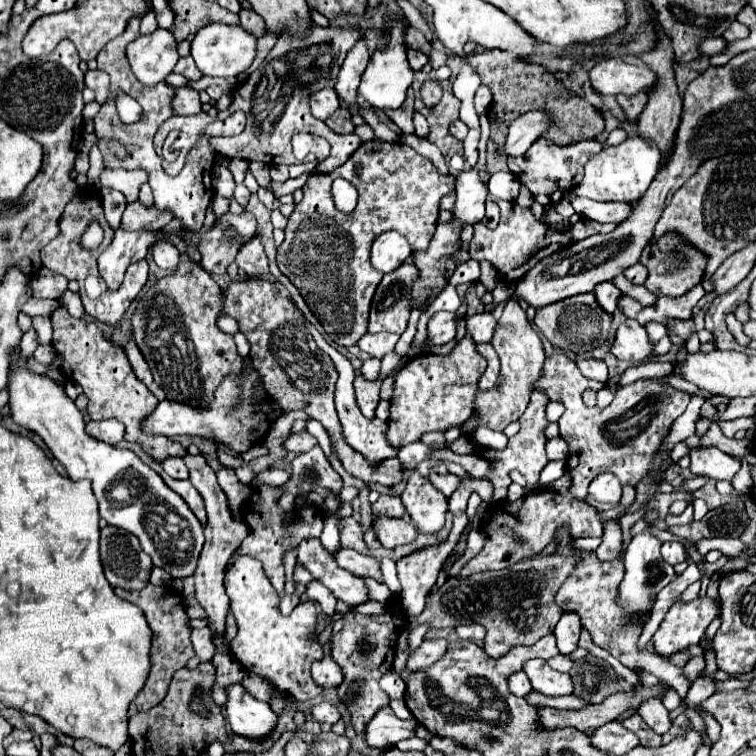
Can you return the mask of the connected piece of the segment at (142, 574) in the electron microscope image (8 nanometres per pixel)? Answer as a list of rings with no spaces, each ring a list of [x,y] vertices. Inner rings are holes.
[[[106,525],[100,531],[100,559],[112,587],[140,591],[148,585],[152,561],[142,551],[136,535]]]

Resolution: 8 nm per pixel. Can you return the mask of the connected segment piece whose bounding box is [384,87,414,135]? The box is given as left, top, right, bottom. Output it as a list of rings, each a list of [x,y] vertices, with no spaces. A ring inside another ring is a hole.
[[[410,87],[408,93],[406,93],[404,105],[400,109],[384,109],[384,113],[402,129],[404,135],[408,135],[408,133],[414,133],[414,127],[412,127],[412,109],[414,109],[414,91]]]

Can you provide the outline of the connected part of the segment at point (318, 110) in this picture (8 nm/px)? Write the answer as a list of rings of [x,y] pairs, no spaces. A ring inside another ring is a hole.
[[[322,89],[310,97],[312,115],[316,119],[328,119],[340,103],[336,103],[336,91],[334,89]]]

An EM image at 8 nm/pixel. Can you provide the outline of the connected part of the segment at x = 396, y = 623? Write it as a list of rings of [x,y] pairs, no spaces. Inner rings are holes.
[[[392,597],[386,605],[386,613],[382,615],[362,615],[348,607],[344,601],[336,601],[336,611],[342,615],[344,629],[332,635],[330,657],[340,665],[344,673],[344,681],[336,687],[338,697],[350,711],[350,721],[356,733],[364,731],[364,725],[374,717],[376,711],[390,703],[390,697],[380,689],[380,679],[392,671],[394,655],[396,655],[396,639],[398,633],[406,629],[406,615],[402,613],[402,605],[398,597]]]

